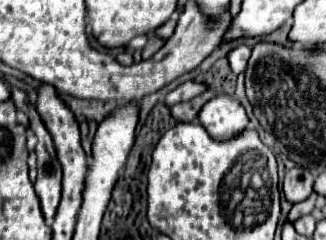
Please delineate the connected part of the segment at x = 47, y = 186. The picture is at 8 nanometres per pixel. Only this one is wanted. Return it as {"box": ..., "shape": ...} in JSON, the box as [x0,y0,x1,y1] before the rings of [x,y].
{"box":[28,104,62,222],"shape":[[[30,104],[28,108],[30,128],[34,130],[38,144],[36,144],[36,156],[38,156],[38,178],[34,182],[34,190],[42,204],[42,214],[50,222],[56,214],[58,202],[60,202],[60,182],[62,182],[62,168],[56,158],[56,150],[52,144],[52,136],[48,134],[44,122],[40,120],[36,108]]]}

